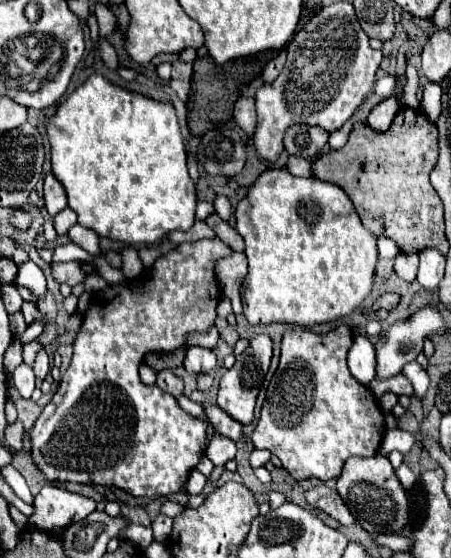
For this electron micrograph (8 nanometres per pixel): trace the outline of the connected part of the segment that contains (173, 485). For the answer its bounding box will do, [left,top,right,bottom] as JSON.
[30,237,232,497]

